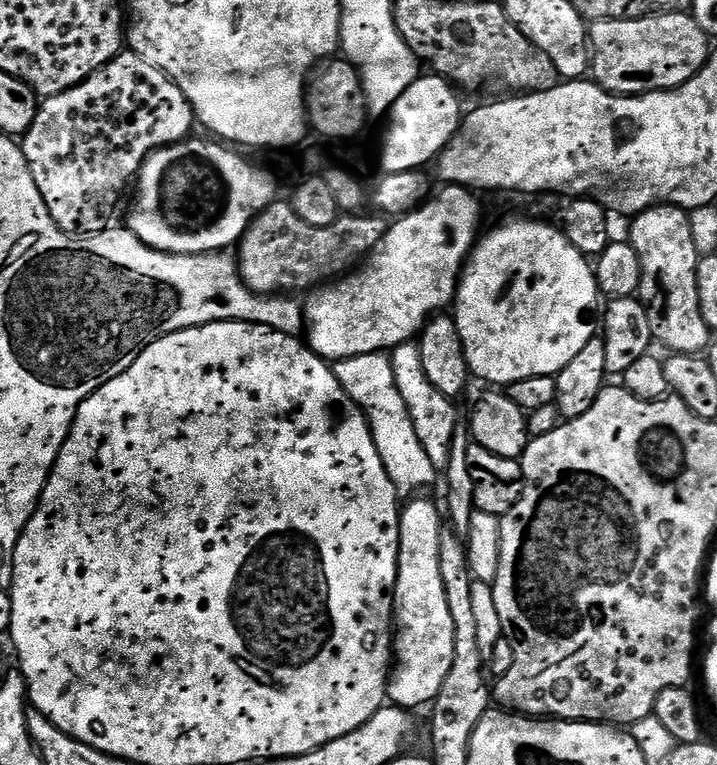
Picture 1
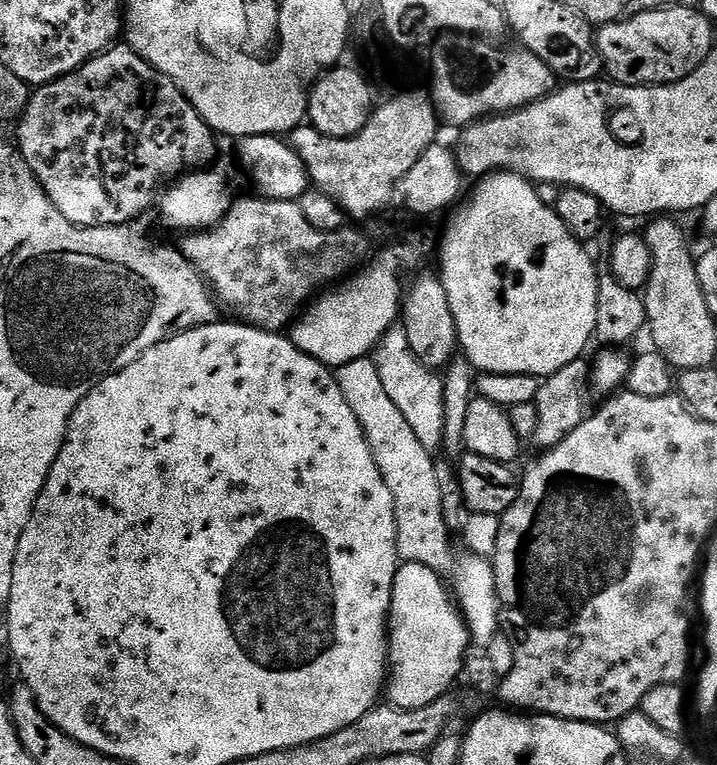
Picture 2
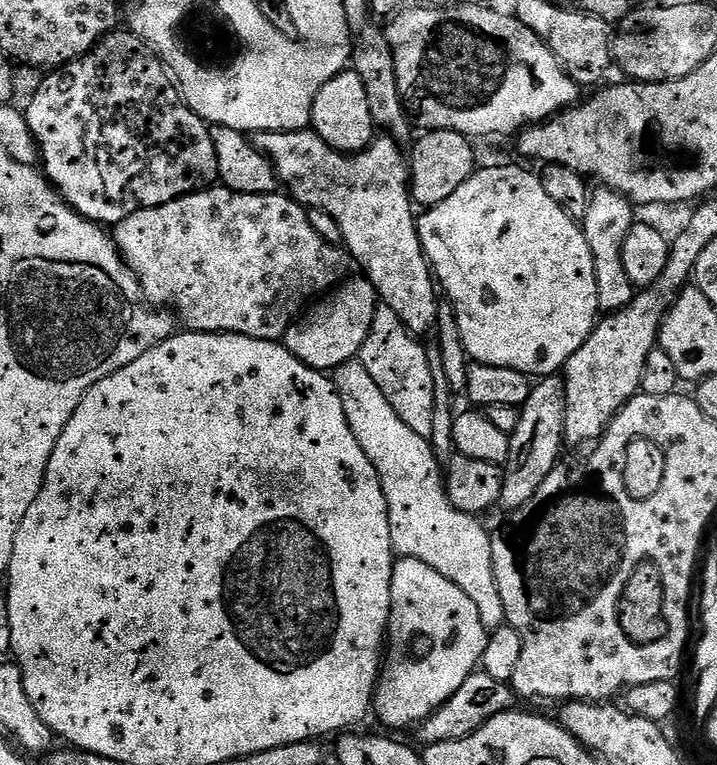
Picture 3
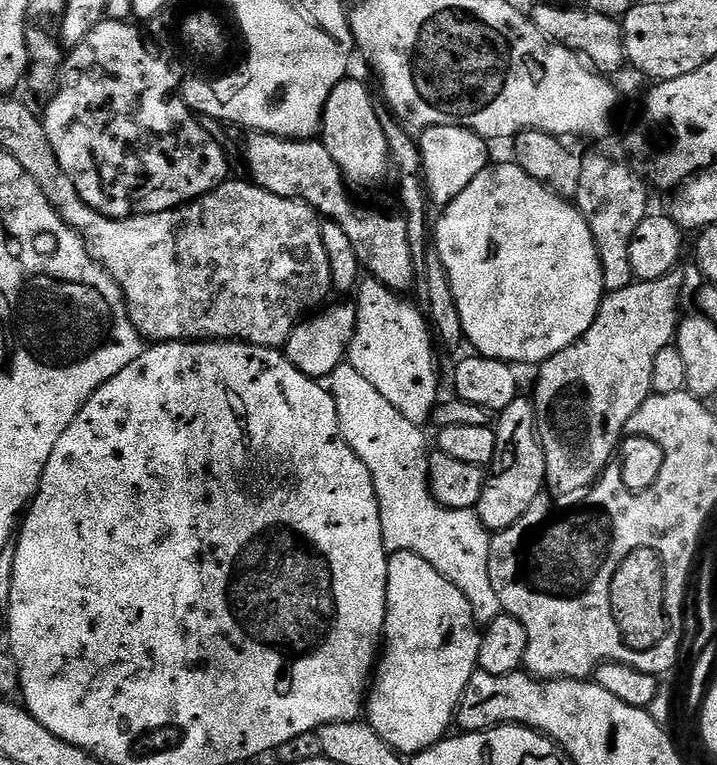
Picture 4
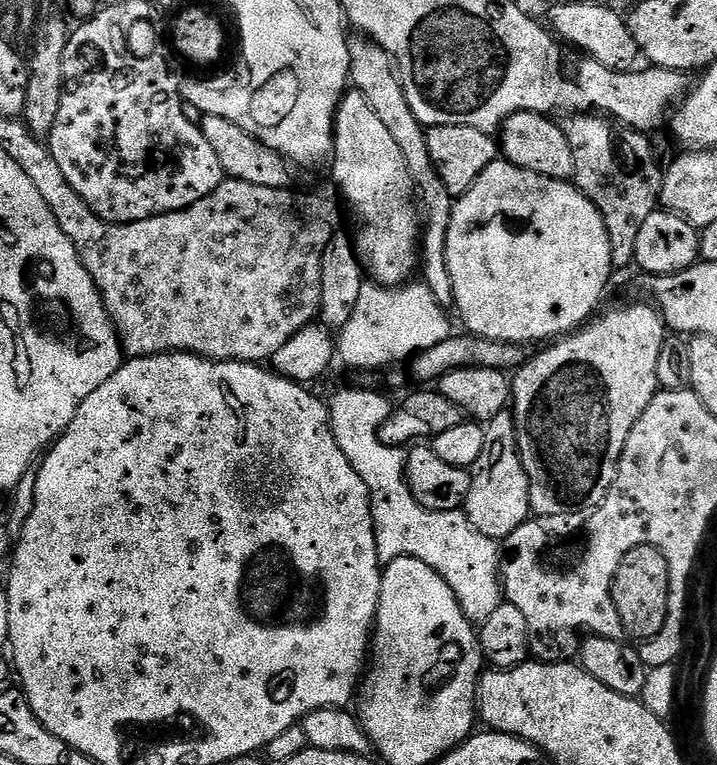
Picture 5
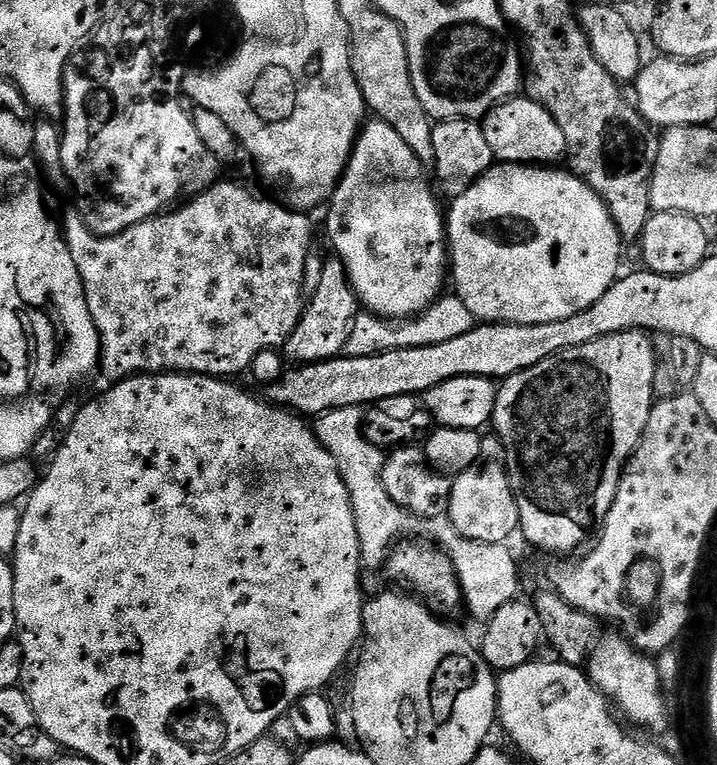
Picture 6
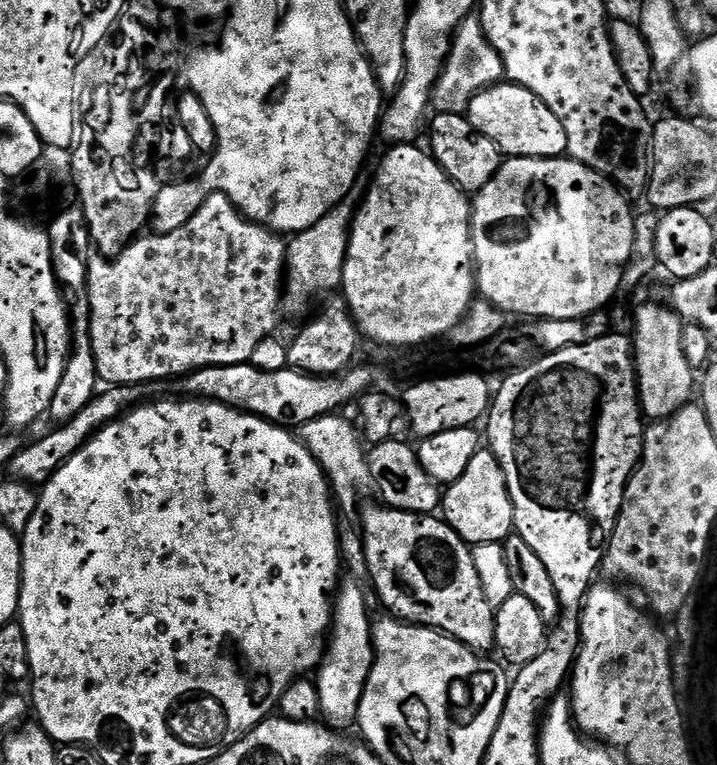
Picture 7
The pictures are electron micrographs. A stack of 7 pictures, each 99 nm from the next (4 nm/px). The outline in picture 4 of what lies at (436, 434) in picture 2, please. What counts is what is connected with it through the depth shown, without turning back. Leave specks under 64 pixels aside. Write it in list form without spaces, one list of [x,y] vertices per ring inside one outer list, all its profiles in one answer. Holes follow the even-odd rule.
[[[364,278],[357,283],[354,289],[356,325],[346,362],[354,366],[362,378],[367,378],[402,418],[424,426],[431,421],[441,395],[436,356],[432,353],[434,333],[425,313],[404,299],[408,298],[377,280]]]

